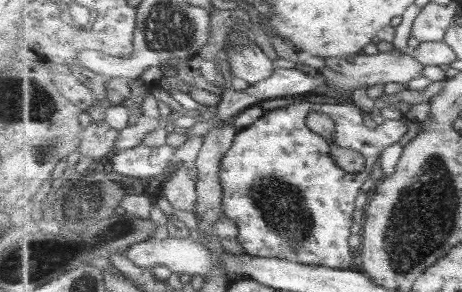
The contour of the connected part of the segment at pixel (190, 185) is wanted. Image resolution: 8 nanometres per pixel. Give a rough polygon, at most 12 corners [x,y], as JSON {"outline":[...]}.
{"outline":[[179,164],[163,186],[173,209],[195,214],[196,181]]}

